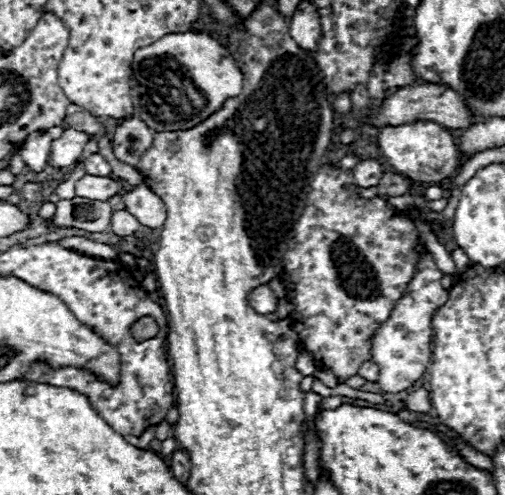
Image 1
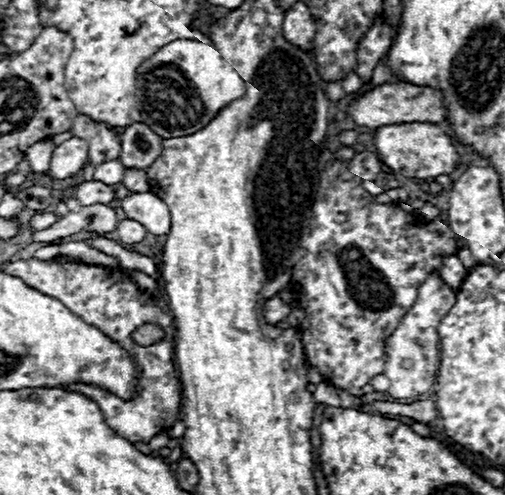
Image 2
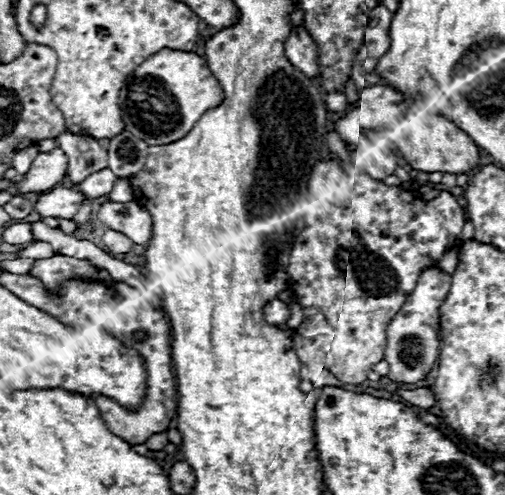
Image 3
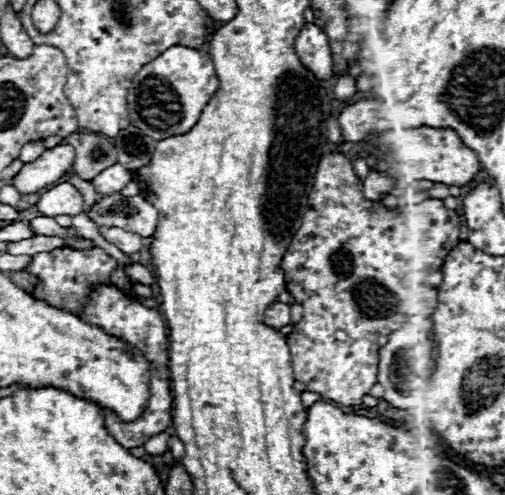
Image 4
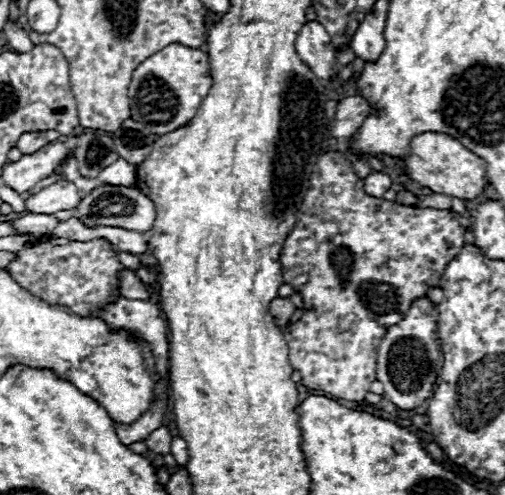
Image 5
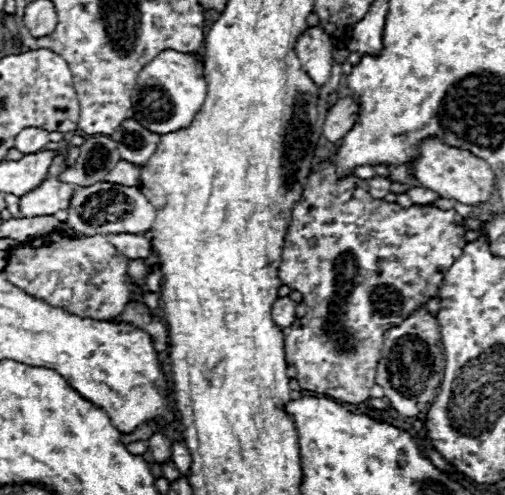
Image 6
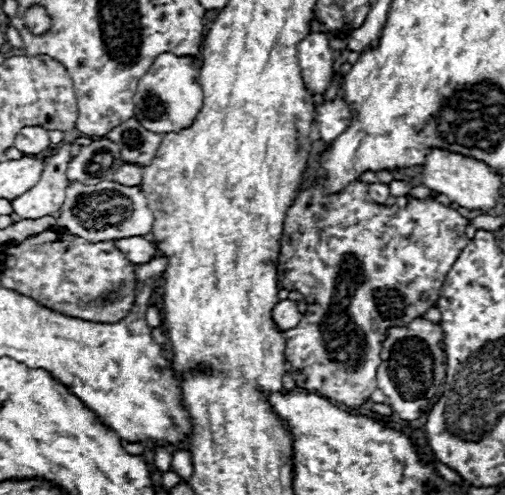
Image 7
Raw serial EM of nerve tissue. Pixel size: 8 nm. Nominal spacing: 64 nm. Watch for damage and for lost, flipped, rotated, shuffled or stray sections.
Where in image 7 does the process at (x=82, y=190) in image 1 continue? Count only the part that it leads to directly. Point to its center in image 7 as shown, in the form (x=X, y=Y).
(x=48, y=197)

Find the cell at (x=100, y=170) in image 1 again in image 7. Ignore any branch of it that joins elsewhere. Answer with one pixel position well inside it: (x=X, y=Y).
(x=131, y=175)

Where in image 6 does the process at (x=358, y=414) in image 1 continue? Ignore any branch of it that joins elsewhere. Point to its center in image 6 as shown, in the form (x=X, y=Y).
(x=367, y=475)

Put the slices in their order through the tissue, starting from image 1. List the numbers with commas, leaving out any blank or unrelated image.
1, 2, 3, 4, 5, 6, 7

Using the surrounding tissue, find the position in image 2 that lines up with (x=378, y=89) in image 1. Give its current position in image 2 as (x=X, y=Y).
(x=370, y=84)

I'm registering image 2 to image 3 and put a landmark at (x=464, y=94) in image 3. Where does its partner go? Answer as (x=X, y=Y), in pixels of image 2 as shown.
(x=450, y=104)

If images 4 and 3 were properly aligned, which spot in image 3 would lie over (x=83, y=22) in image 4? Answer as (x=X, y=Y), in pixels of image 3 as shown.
(x=76, y=28)

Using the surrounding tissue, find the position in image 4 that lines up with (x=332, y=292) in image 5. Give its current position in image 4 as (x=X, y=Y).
(x=332, y=299)

